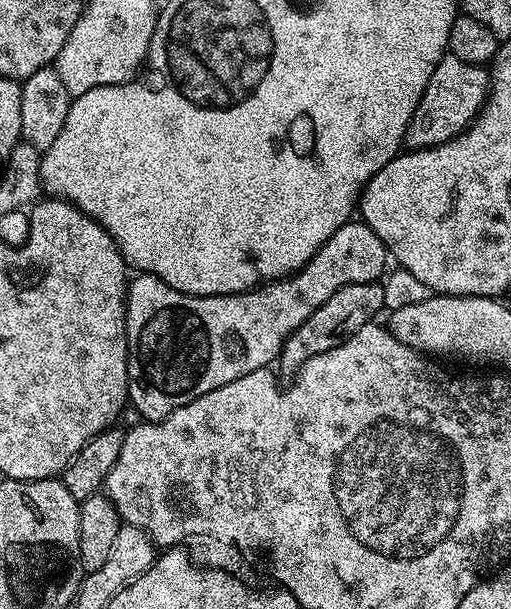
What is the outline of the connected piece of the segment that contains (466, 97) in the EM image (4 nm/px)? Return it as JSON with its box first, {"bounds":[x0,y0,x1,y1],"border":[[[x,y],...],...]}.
{"bounds":[405,55,489,150],"border":[[[444,55],[437,63],[425,91],[413,111],[413,119],[407,128],[405,145],[408,150],[430,149],[462,133],[483,108],[489,88],[489,73],[484,66],[470,65],[461,59]]]}

